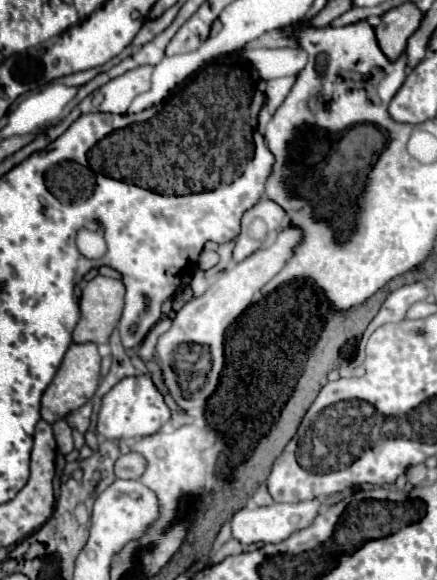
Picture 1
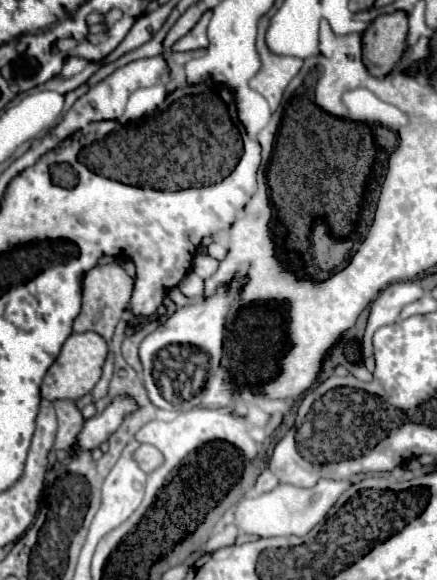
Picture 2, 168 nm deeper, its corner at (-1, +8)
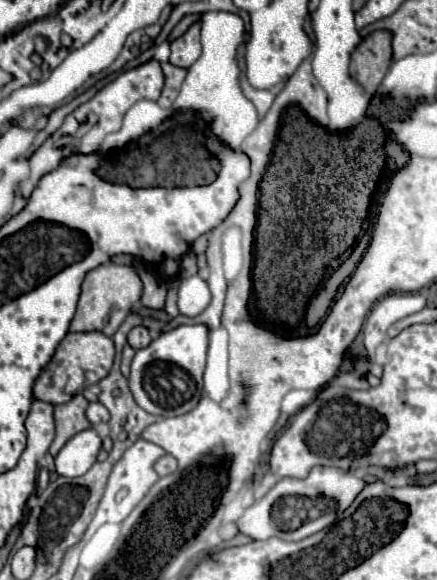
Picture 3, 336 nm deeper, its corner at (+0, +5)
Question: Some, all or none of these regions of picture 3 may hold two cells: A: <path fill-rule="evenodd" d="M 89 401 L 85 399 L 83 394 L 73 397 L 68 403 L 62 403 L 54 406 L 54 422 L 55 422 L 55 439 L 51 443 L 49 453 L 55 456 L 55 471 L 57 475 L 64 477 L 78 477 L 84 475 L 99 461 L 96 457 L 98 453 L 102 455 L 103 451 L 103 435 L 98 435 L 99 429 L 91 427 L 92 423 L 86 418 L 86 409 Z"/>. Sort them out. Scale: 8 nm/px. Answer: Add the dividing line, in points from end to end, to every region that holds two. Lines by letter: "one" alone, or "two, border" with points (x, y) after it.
A: two, border (90, 427), (76, 432), (55, 455)

